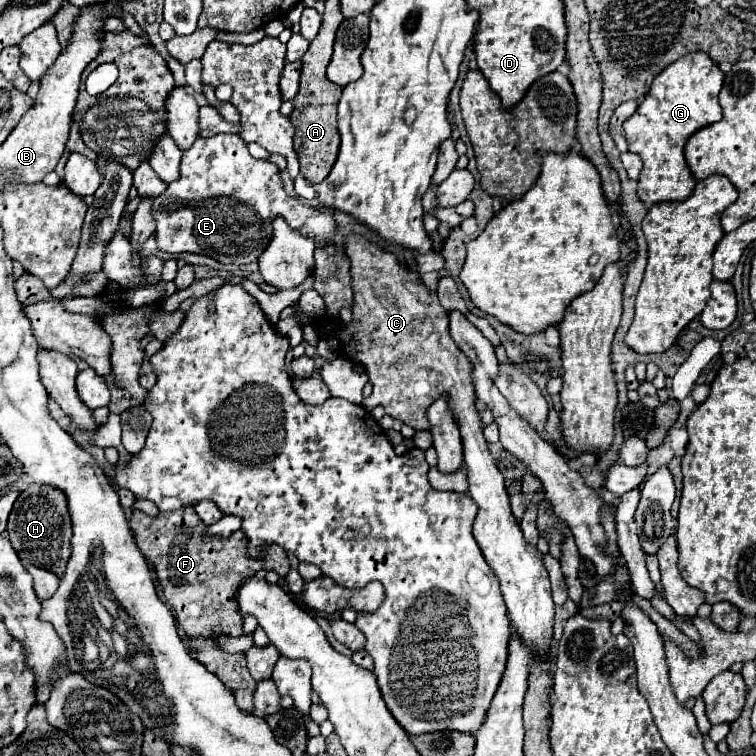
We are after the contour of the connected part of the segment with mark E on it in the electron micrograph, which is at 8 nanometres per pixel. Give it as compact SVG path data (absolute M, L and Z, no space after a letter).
M233 133L213 135L207 139L199 137L193 143L193 147L183 153L179 181L167 185L167 191L153 201L153 219L157 223L155 241L161 251L165 253L191 251L191 253L213 257L219 263L227 263L227 265L247 265L257 261L273 237L275 217L283 217L293 231L311 237L317 247L333 245L333 237L337 233L337 223L333 213L313 209L289 197L281 185L279 169L269 161L251 157L245 141Z

